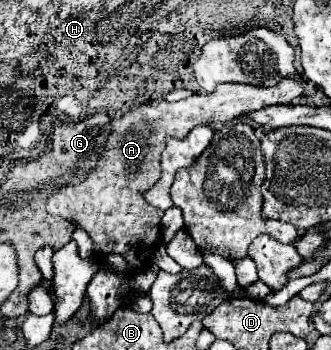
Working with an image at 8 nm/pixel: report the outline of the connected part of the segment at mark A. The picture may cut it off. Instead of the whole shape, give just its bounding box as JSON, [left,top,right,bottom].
[47,79,303,275]

